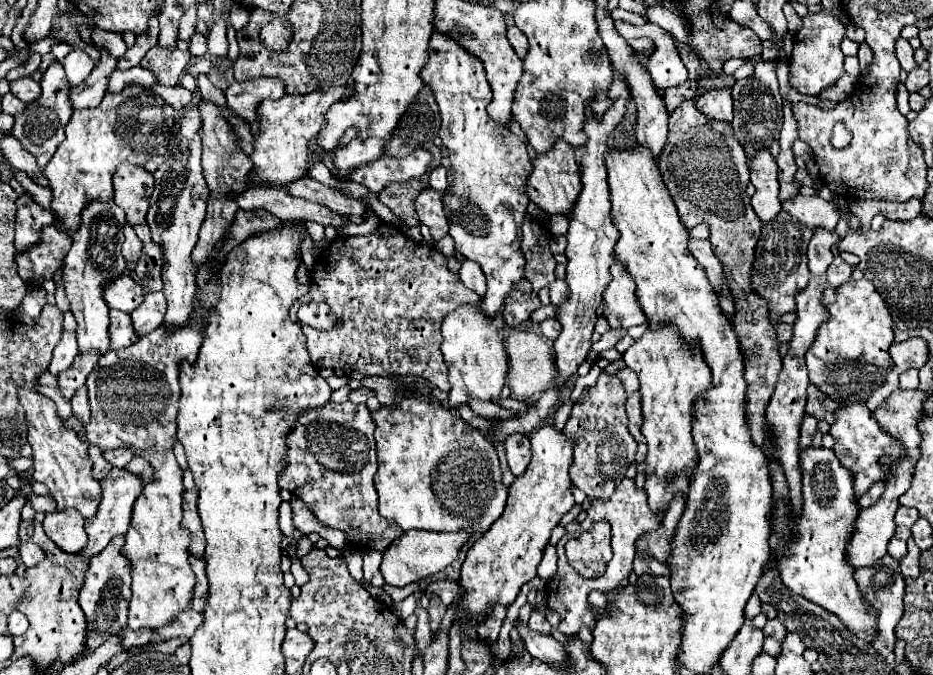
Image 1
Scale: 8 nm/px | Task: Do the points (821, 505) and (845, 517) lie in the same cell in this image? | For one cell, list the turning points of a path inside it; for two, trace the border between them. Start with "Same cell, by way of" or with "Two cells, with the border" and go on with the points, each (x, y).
Same cell, by way of (838, 505)

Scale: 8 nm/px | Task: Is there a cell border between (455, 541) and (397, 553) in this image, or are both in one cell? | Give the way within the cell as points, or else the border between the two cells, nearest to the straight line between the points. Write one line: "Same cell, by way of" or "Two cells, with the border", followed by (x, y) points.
Same cell, by way of (447, 551)

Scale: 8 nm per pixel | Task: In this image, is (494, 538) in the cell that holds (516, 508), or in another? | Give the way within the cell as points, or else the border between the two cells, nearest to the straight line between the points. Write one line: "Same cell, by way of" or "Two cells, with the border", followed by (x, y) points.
Same cell, by way of (512, 525)

